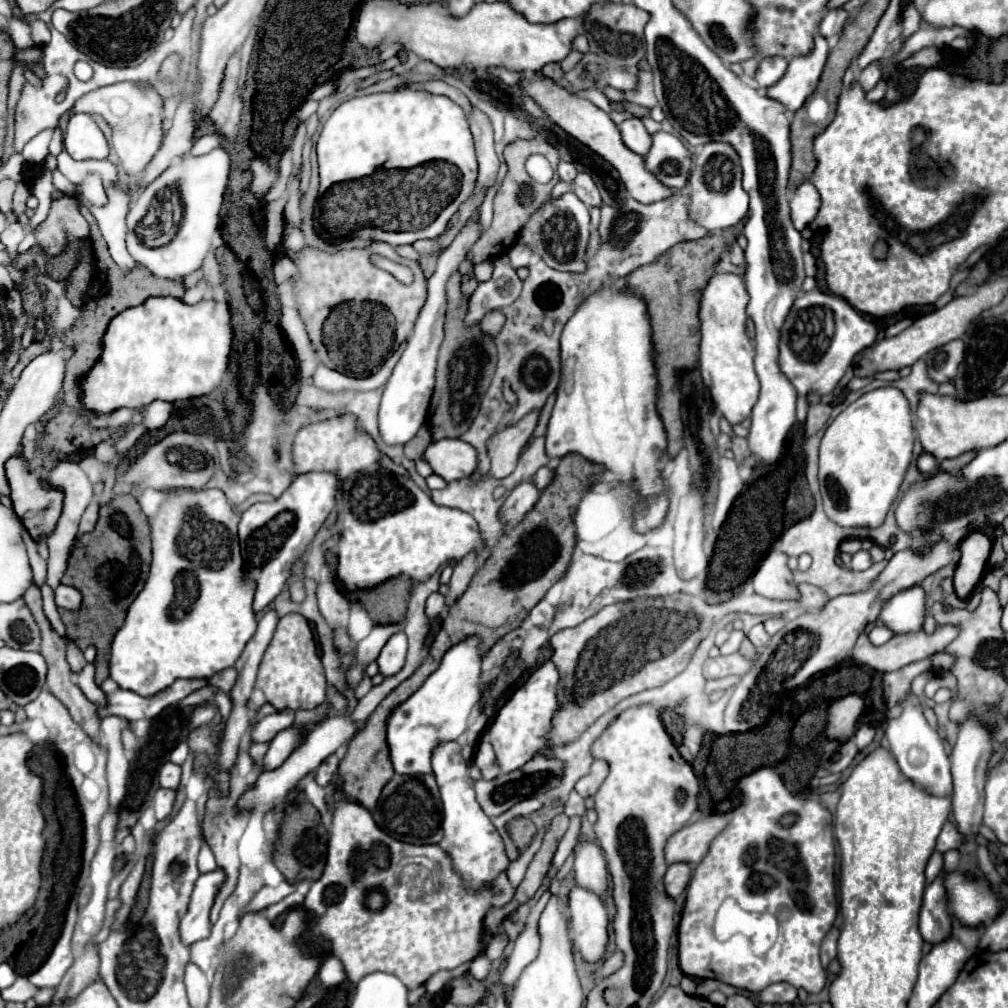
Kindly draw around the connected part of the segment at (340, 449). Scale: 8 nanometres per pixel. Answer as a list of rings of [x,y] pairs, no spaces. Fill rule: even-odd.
[[[344,414],[340,418],[328,418],[328,420],[322,420],[322,422],[314,422],[314,424],[308,424],[304,428],[300,428],[294,436],[294,442],[292,442],[292,462],[294,462],[294,472],[296,476],[300,474],[306,474],[306,472],[334,472],[338,476],[338,486],[336,486],[336,532],[340,536],[338,540],[338,580],[340,584],[344,586],[346,592],[354,592],[354,590],[362,590],[362,588],[372,588],[372,586],[378,586],[380,582],[386,582],[388,578],[394,578],[394,576],[408,576],[412,580],[418,580],[418,582],[426,582],[444,562],[458,562],[462,556],[466,556],[468,552],[478,552],[478,562],[482,564],[486,560],[486,540],[480,538],[478,534],[478,524],[476,520],[466,514],[466,512],[460,512],[460,510],[452,510],[452,508],[444,508],[444,506],[438,506],[432,502],[432,498],[428,494],[424,494],[408,476],[406,468],[392,462],[386,454],[382,454],[376,446],[376,442],[372,440],[370,434],[364,434],[364,430],[356,428],[358,426],[358,418],[354,414]]]

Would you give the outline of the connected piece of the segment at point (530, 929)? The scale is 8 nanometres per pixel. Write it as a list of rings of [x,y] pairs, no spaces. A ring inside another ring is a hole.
[[[550,878],[548,882],[548,888],[544,890],[544,894],[538,898],[538,902],[530,908],[530,914],[526,918],[526,924],[524,924],[524,930],[518,934],[518,938],[514,940],[514,950],[508,958],[508,964],[506,970],[502,972],[500,980],[498,980],[498,986],[506,986],[506,984],[512,984],[520,974],[522,970],[538,956],[538,948],[540,948],[540,936],[538,936],[538,918],[550,898],[550,884],[552,884],[554,878]]]

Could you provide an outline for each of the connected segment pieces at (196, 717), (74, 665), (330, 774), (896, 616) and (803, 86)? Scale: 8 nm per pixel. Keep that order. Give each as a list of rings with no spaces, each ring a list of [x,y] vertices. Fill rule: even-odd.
[[[214,704],[198,706],[198,708],[192,712],[192,716],[190,716],[190,724],[192,724],[194,728],[204,726],[204,724],[208,724],[208,722],[214,718],[214,712],[216,712],[216,706],[214,706]]]
[[[70,640],[68,642],[68,650],[66,650],[66,656],[68,656],[68,664],[70,664],[70,668],[72,668],[72,672],[74,674],[80,674],[80,670],[86,666],[86,660],[84,660],[84,654],[82,654],[82,650]]]
[[[332,754],[332,758],[326,758],[326,760],[318,766],[318,770],[316,770],[316,782],[318,782],[320,786],[328,786],[328,784],[334,780],[336,772],[338,772],[338,758]]]
[[[920,584],[894,594],[882,608],[878,622],[894,634],[920,632],[926,618],[926,592]]]
[[[824,36],[814,38],[814,50],[808,56],[798,56],[788,64],[786,74],[768,88],[766,96],[784,104],[790,112],[796,112],[806,98],[816,90],[820,74],[828,58],[828,42]]]

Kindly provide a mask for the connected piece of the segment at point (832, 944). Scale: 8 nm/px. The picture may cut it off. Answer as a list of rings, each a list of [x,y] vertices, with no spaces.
[[[832,928],[832,930],[826,934],[824,942],[822,942],[820,958],[822,958],[822,966],[824,966],[824,968],[828,966],[830,960],[836,958],[836,942],[838,942],[838,934],[840,934],[840,930],[838,930],[838,928]]]

